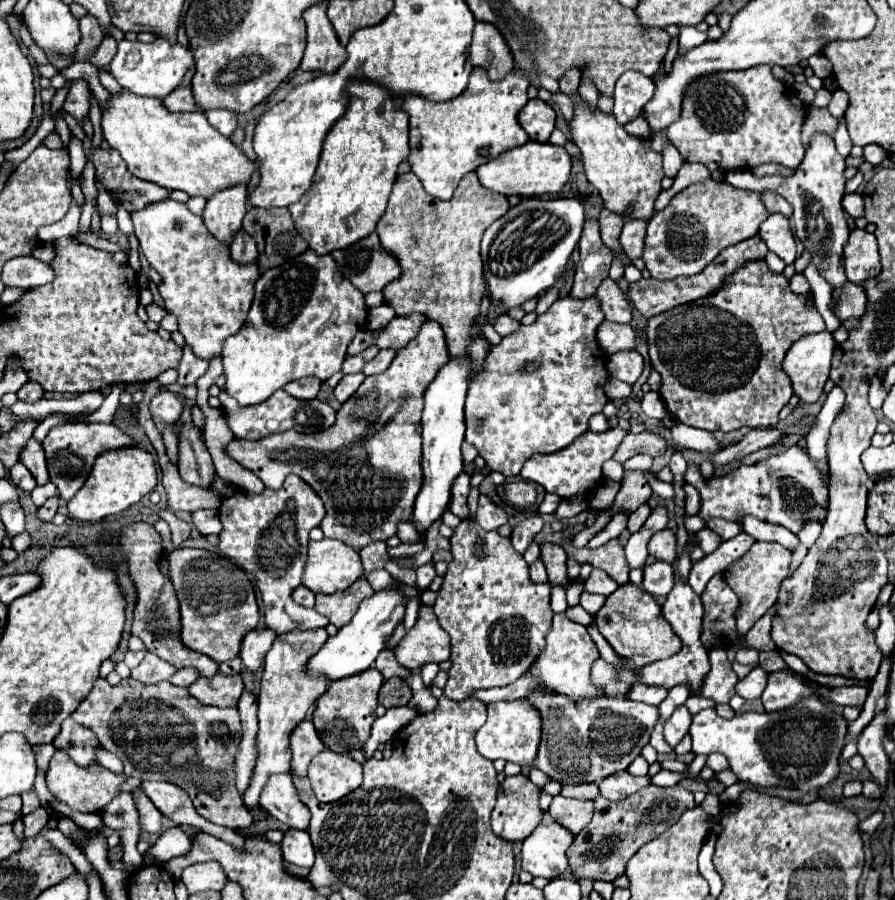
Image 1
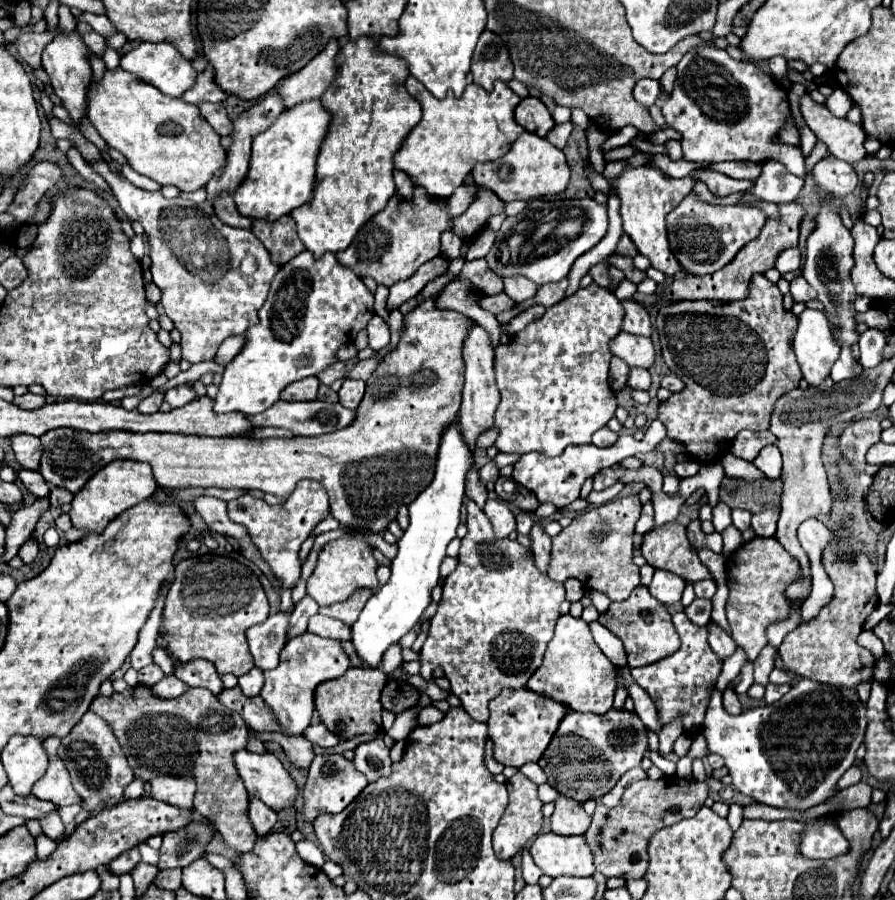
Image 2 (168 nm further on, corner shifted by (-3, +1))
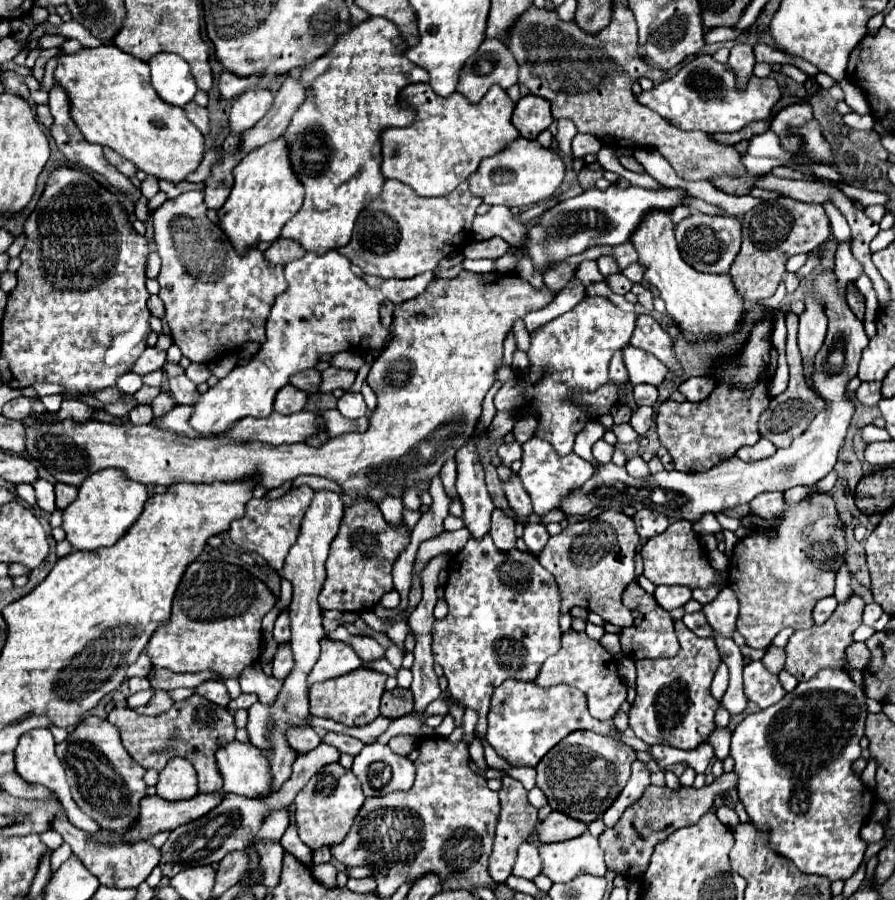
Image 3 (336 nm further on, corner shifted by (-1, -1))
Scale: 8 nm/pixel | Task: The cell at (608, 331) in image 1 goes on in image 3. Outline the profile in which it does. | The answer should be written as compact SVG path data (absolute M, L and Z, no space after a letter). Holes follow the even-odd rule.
M635 347L623 349L625 365L629 369L629 381L633 385L647 383L653 387L659 387L667 379L667 367L651 353Z

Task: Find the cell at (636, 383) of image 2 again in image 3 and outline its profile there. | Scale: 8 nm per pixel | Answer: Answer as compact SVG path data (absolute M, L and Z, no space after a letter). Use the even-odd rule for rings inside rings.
M635 385L633 389L633 397L635 397L635 403L641 407L641 405L649 405L653 407L657 403L657 387L651 387L651 385Z

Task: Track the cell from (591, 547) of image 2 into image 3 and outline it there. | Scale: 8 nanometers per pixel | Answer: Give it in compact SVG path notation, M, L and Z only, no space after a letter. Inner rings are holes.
M605 511L595 519L569 523L559 535L549 537L537 559L555 577L561 593L561 613L569 613L573 607L585 607L599 613L607 623L625 629L633 625L635 617L623 607L621 593L635 579L633 557L637 547L639 533L633 519L619 511Z

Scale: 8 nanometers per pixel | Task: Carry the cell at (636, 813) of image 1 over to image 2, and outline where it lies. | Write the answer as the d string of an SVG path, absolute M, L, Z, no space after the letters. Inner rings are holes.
M665 777L665 781L641 781L637 783L637 791L629 787L623 793L623 799L617 807L607 809L597 803L591 827L585 833L587 845L593 853L593 863L599 873L605 877L623 877L623 879L641 879L647 871L647 845L653 833L659 829L673 825L681 819L695 817L695 813L703 807L707 799L707 783L695 779L679 779Z

